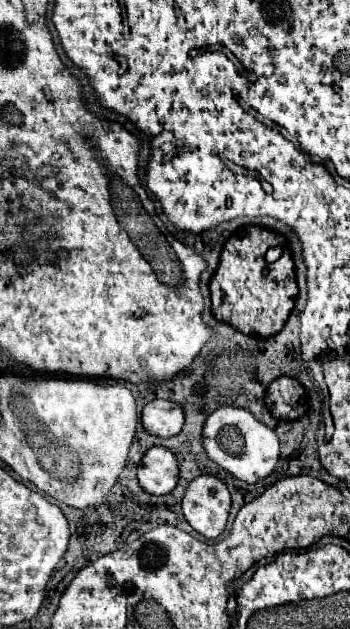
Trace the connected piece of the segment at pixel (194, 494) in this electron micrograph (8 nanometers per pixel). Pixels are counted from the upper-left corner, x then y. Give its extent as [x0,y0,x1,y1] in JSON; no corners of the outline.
[182,475,230,539]

